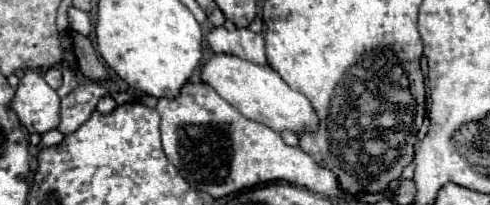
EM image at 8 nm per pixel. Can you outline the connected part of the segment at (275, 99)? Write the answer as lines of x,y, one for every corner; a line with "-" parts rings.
215,54
201,70
201,80
217,90
221,98
225,98
231,106
235,106
249,120
261,122
275,132
291,130
297,136
307,132
317,132
319,118
313,110
307,96
295,92
287,86
287,82
269,66
259,66
249,60
241,60
229,54

